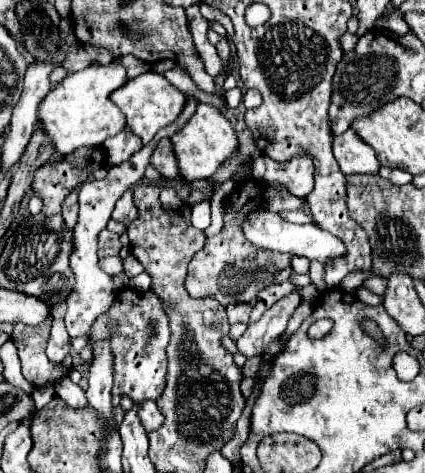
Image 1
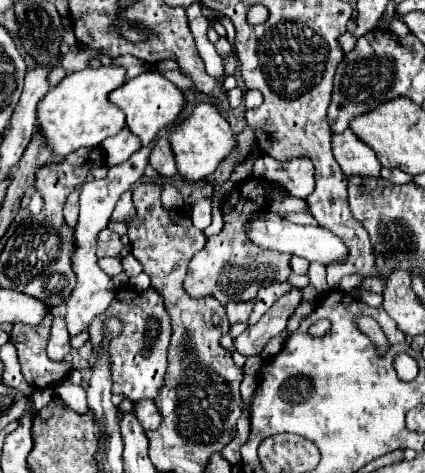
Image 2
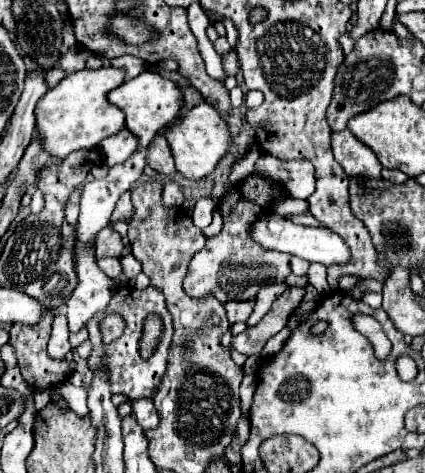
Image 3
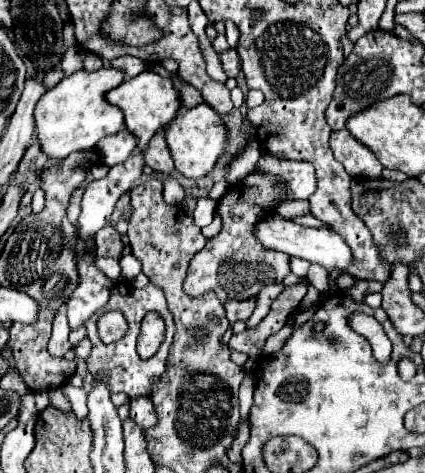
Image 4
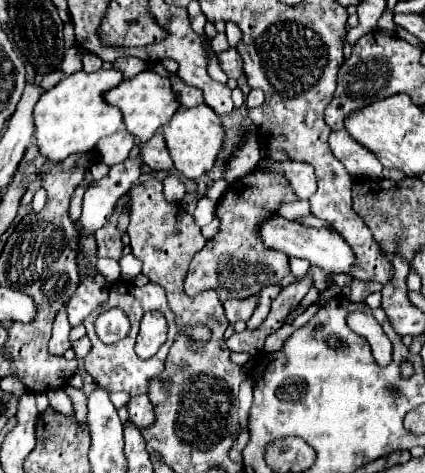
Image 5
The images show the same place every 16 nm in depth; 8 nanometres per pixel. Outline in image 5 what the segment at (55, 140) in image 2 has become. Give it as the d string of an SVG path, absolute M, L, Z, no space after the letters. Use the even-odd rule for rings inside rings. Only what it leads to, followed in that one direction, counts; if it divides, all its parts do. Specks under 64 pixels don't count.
M114 68L96 70L86 74L84 70L62 78L52 90L44 92L34 106L36 146L48 162L62 162L70 154L82 154L96 146L96 142L122 128L122 112L104 102L102 92L122 82L122 74Z

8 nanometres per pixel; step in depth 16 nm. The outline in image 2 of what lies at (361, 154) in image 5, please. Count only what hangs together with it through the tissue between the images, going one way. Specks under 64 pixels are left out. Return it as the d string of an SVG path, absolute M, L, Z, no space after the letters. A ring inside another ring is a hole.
M344 130L340 134L332 134L332 150L334 158L342 166L348 176L380 176L380 162L372 148L360 142L352 130Z

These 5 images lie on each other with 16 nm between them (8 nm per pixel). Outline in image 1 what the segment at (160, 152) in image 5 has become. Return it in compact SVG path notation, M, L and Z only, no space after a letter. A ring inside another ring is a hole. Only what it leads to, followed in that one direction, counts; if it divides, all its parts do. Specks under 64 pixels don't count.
M162 138L152 156L150 156L150 164L166 178L176 178L178 176L178 168L176 168L176 158L174 158L174 152L172 152L172 146L170 146L170 140L168 138Z

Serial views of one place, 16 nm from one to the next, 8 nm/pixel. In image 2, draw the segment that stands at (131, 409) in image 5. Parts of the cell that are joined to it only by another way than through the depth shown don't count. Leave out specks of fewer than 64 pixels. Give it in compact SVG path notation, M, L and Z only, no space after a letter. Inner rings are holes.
M152 400L134 402L134 414L144 430L154 430L160 426L160 412L156 410Z

